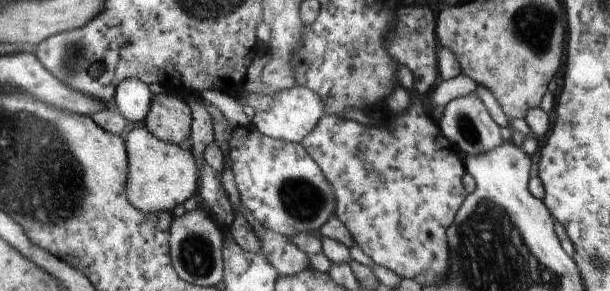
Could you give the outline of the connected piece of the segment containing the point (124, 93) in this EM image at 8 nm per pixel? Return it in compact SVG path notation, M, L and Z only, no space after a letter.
M129 78L118 86L112 106L121 110L131 123L135 123L146 120L147 112L154 106L154 101L145 82Z

